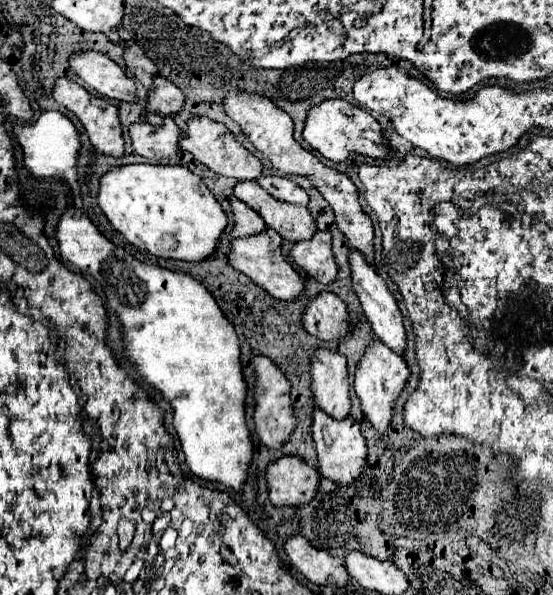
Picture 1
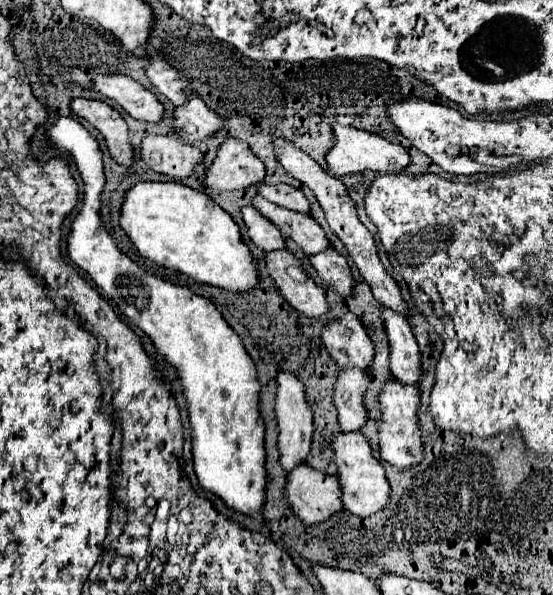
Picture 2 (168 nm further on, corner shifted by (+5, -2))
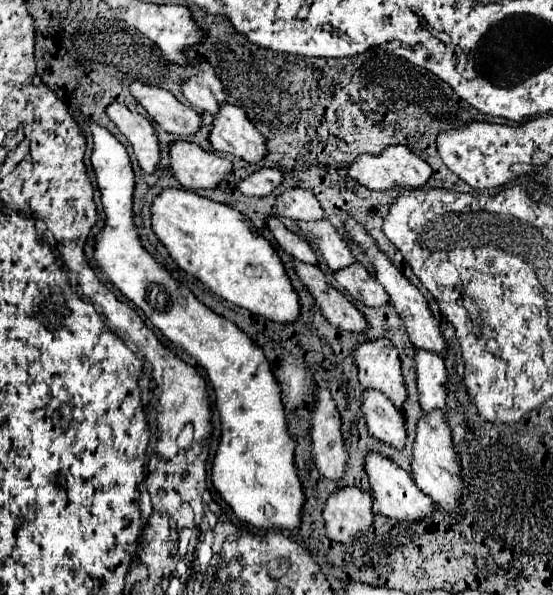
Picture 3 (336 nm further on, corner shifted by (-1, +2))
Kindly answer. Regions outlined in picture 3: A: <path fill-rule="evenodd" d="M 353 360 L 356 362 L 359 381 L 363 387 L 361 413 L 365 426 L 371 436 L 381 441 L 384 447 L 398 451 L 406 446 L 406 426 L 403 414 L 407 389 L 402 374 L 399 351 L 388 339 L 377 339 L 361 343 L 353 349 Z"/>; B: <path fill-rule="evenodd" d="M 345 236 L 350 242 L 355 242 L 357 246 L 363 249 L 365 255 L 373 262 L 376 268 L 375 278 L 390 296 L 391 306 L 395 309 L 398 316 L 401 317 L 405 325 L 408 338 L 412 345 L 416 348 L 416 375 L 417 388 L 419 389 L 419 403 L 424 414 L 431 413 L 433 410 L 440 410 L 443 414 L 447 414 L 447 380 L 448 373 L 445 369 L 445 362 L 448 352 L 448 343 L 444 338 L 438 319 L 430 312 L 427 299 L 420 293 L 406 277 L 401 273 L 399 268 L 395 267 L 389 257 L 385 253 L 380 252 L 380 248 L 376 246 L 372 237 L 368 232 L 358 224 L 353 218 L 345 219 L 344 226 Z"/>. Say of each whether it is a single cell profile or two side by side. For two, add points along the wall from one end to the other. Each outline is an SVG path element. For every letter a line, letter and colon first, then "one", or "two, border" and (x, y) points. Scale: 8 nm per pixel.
A: two, border (363, 390), (366, 388), (378, 389), (402, 412)
B: two, border (416, 350), (420, 348), (426, 349), (442, 358)

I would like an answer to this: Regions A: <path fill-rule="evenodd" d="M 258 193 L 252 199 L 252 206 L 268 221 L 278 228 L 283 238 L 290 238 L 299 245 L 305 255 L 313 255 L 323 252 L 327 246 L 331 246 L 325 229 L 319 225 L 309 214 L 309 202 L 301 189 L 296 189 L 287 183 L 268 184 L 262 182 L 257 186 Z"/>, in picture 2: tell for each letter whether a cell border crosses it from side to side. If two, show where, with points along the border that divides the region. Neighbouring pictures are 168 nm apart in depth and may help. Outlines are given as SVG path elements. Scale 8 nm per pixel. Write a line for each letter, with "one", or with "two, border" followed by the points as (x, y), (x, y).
A: two, border (258, 193), (280, 206), (308, 214)

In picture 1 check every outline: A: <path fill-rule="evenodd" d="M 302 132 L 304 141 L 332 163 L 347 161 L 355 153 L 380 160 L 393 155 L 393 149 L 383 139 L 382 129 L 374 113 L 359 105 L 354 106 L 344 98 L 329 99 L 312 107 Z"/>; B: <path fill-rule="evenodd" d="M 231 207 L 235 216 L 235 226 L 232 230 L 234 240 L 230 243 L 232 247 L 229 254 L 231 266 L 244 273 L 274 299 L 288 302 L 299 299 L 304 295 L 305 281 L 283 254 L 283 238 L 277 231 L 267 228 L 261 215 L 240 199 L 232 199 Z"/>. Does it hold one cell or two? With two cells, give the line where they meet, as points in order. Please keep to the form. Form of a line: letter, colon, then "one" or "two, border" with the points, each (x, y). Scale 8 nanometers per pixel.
A: one
B: two, border (267, 229), (256, 234), (234, 238)

